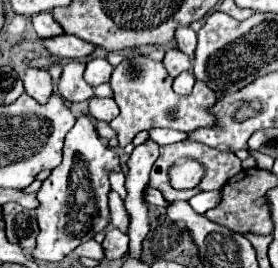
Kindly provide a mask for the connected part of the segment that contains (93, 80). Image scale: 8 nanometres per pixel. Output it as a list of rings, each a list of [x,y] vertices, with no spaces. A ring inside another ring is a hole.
[[[94,58],[86,64],[86,72],[84,72],[84,80],[90,86],[100,86],[104,82],[110,82],[110,74],[112,74],[112,66],[108,64],[108,60],[102,58]]]

